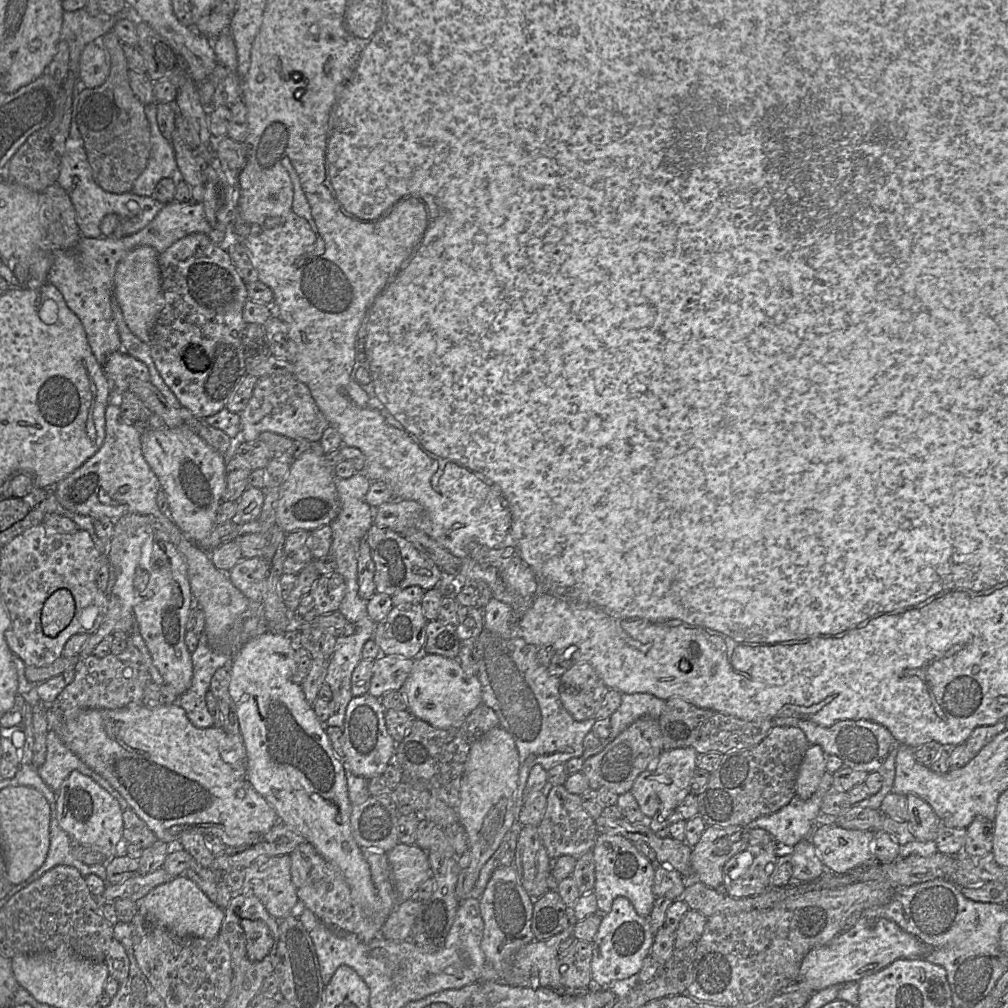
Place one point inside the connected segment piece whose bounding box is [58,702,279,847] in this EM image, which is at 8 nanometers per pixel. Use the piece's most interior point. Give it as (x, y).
(175, 776)

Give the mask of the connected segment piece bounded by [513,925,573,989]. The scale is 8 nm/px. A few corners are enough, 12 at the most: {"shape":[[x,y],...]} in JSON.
{"shape":[[573,925],[547,941],[534,940],[513,957],[533,989],[561,989],[558,947]]}

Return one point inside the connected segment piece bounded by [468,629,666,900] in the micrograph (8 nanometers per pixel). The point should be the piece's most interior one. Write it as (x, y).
(524, 696)

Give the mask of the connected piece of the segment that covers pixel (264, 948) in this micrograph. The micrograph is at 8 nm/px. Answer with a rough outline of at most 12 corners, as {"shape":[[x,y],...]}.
{"shape":[[242,919],[247,955],[258,962],[274,943],[262,920]]}

